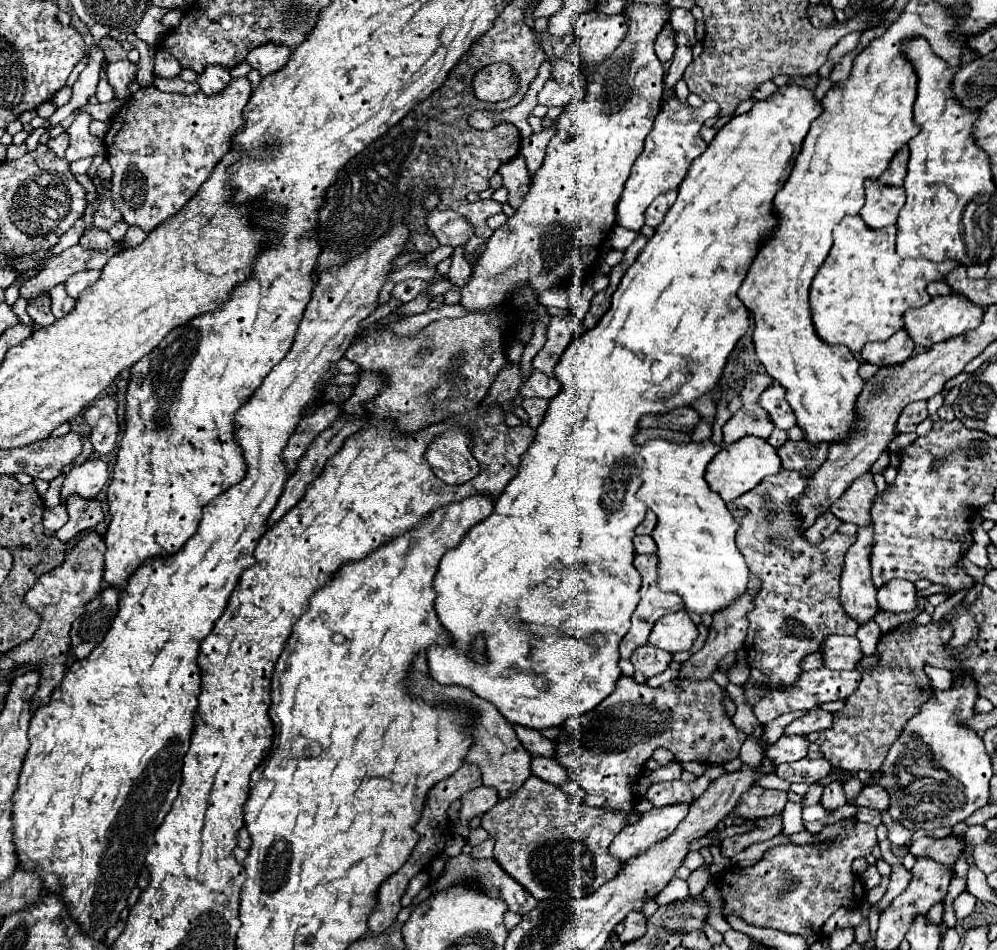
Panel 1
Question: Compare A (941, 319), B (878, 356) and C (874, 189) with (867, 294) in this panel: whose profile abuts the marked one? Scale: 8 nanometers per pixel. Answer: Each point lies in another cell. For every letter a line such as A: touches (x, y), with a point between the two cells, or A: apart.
A: touches (912, 308)
B: touches (878, 340)
C: touches (871, 226)

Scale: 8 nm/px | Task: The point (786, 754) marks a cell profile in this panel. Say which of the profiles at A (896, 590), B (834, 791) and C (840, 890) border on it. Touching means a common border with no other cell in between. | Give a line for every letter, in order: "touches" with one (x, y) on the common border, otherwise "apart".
A: apart
B: apart
C: apart

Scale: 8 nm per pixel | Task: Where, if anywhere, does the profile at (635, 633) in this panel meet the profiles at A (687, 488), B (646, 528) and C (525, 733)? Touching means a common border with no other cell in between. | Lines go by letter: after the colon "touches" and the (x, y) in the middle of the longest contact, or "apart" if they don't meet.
A: touches (660, 588)
B: apart
C: apart

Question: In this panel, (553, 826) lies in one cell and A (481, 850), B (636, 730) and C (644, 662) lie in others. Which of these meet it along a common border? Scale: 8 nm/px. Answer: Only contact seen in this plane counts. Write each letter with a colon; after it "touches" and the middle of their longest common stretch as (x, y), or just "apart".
A: touches (493, 845)
B: touches (615, 811)
C: apart

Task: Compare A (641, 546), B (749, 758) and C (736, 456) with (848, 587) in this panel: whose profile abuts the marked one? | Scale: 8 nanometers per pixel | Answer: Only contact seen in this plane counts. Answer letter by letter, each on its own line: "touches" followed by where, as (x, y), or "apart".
A: apart
B: apart
C: apart

